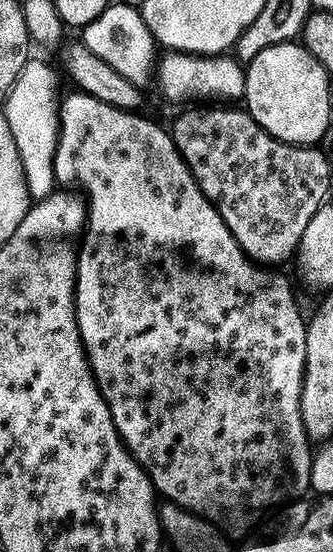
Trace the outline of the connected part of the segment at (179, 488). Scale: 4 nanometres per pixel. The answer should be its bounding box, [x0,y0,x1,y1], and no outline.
[53,91,313,533]

